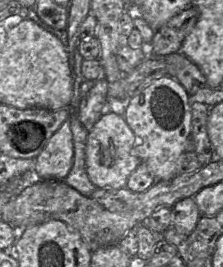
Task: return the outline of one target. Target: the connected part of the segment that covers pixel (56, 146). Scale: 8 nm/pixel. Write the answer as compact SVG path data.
M68 118L37 156L35 172L42 180L64 181L72 169L73 160L74 142Z

